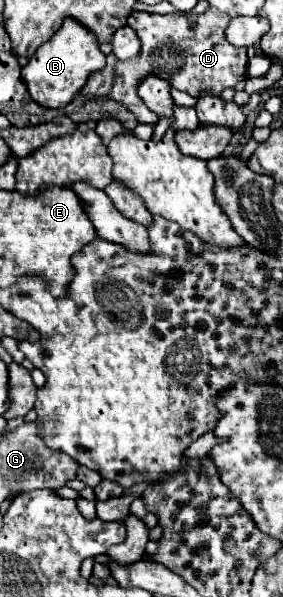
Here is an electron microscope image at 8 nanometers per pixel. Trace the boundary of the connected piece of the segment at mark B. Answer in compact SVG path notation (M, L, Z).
M64 19L60 31L48 39L48 43L42 43L36 53L28 59L28 65L22 67L22 77L26 81L26 87L36 103L42 107L64 107L72 101L72 97L86 85L86 79L92 71L102 69L106 65L106 55L100 51L100 45L96 43L96 37L76 23L76 19Z

